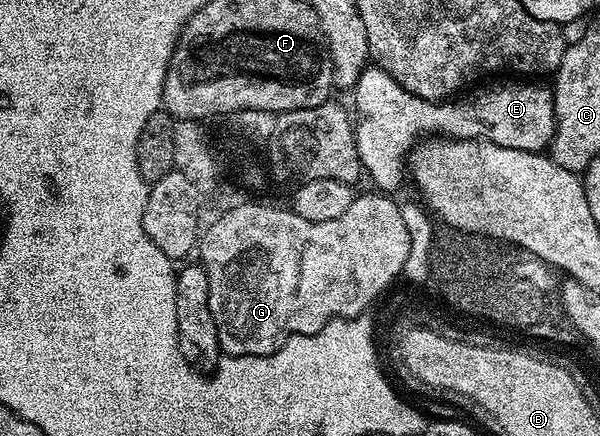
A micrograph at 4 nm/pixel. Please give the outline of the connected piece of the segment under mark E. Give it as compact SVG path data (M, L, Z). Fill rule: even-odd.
M367 67L365 70L363 70L362 74L360 75L360 79L354 84L353 90L352 90L352 96L354 96L354 109L353 112L356 114L356 120L354 121L354 142L356 143L356 151L358 152L358 157L362 161L362 168L364 170L365 176L368 178L371 177L372 180L374 180L374 185L376 188L375 190L378 191L394 191L390 189L394 189L397 187L398 184L402 181L402 172L405 174L408 169L408 158L414 148L415 145L419 144L423 139L429 138L431 135L441 135L444 137L455 137L456 140L460 139L478 139L479 141L491 141L492 143L496 143L500 147L512 147L516 151L532 151L533 153L540 153L543 152L549 146L551 139L554 137L554 131L556 128L556 122L554 119L554 90L551 88L549 84L546 85L538 85L542 83L535 83L533 80L530 79L510 79L507 80L510 81L507 83L507 85L486 85L483 87L483 89L475 88L473 91L475 93L467 92L465 95L459 95L449 101L429 101L428 99L420 99L416 95L412 95L412 91L404 91L404 87L400 87L400 83L396 83L396 79L392 79L392 75L388 75L388 71L384 71L383 69L377 68L377 67Z

